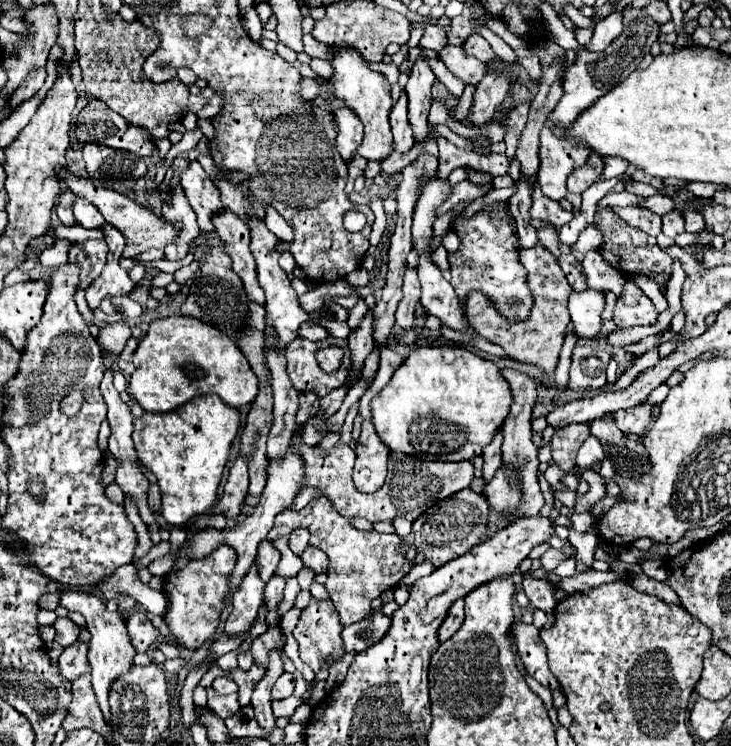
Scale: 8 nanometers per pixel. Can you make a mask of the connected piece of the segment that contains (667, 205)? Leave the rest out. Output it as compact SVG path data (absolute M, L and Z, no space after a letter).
M657 193L657 195L653 195L653 197L647 197L647 201L643 203L643 207L651 209L651 211L657 213L657 215L667 215L667 213L671 213L671 211L675 209L675 203L673 203L671 197Z

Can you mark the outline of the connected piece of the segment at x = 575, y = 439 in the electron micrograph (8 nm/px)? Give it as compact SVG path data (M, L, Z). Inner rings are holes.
M583 423L569 424L569 427L555 429L555 435L551 439L551 453L553 461L565 471L575 469L575 455L579 445L589 437L589 425Z

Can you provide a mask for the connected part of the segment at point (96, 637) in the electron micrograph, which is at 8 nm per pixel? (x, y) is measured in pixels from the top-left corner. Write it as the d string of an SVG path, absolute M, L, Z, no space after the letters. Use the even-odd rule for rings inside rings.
M71 589L61 591L59 605L69 611L79 611L87 621L87 629L91 633L91 641L89 641L89 665L91 665L91 675L93 675L91 681L93 681L93 689L95 689L99 707L105 715L105 721L109 723L109 703L107 703L109 683L117 675L123 675L125 671L129 671L129 667L133 665L133 655L135 655L131 639L125 631L125 621L117 611L109 611L105 607L103 599L99 599L97 595L93 595L89 591L71 591Z

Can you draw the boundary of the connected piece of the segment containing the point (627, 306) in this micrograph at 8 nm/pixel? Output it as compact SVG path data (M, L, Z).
M627 279L613 311L613 321L617 323L617 327L623 329L631 325L655 325L657 317L659 313L653 307L651 299L631 279Z

